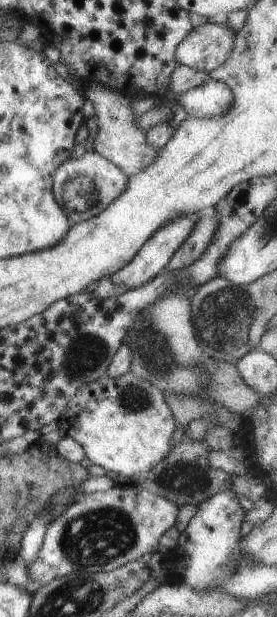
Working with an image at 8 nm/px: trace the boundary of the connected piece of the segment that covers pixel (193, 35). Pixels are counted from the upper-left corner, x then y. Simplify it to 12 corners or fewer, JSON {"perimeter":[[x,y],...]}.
{"perimeter":[[220,19],[191,28],[180,65],[210,72],[227,60],[235,34]]}

